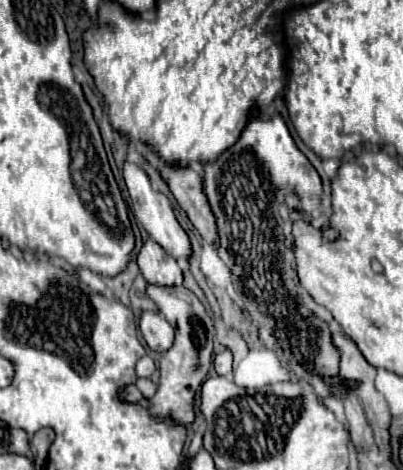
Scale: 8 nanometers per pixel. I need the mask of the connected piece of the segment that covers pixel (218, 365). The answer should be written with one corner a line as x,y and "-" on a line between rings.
223,350
215,356
213,360
213,366
217,370
219,376
231,376
231,364
233,364
233,354
231,350

